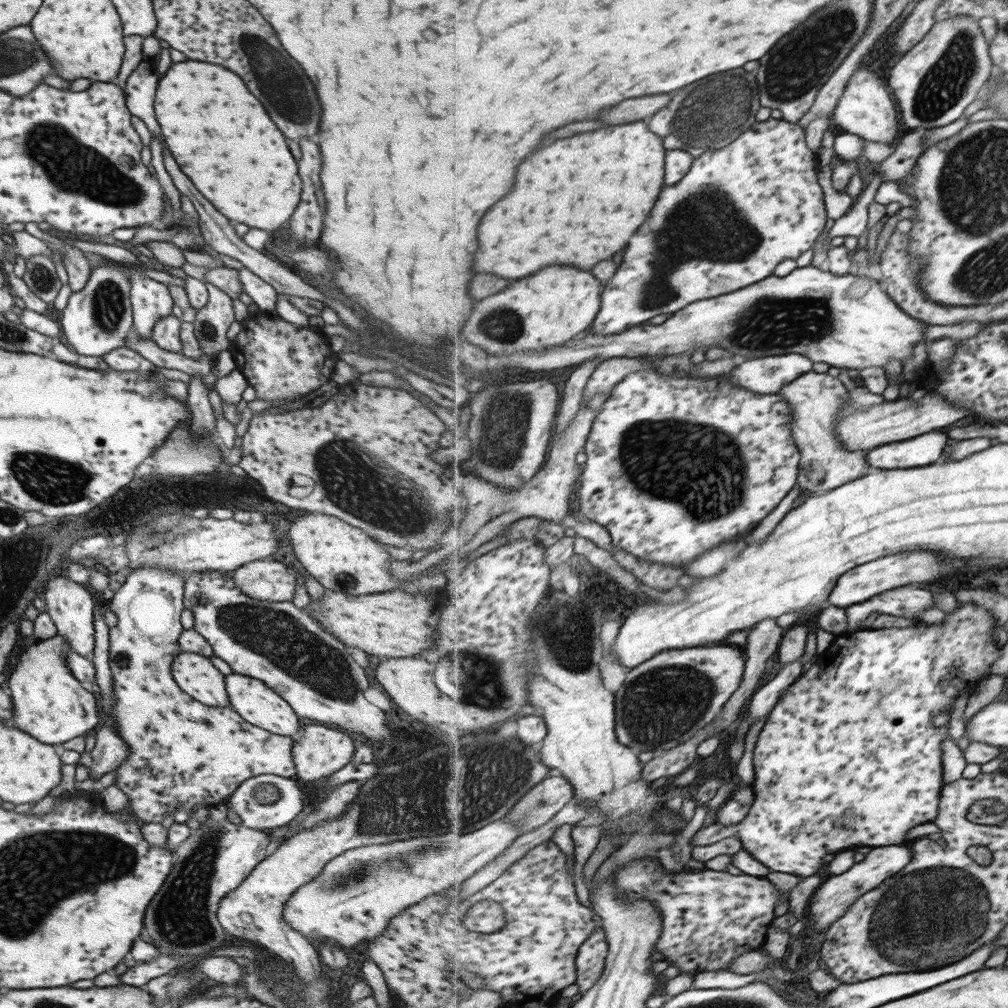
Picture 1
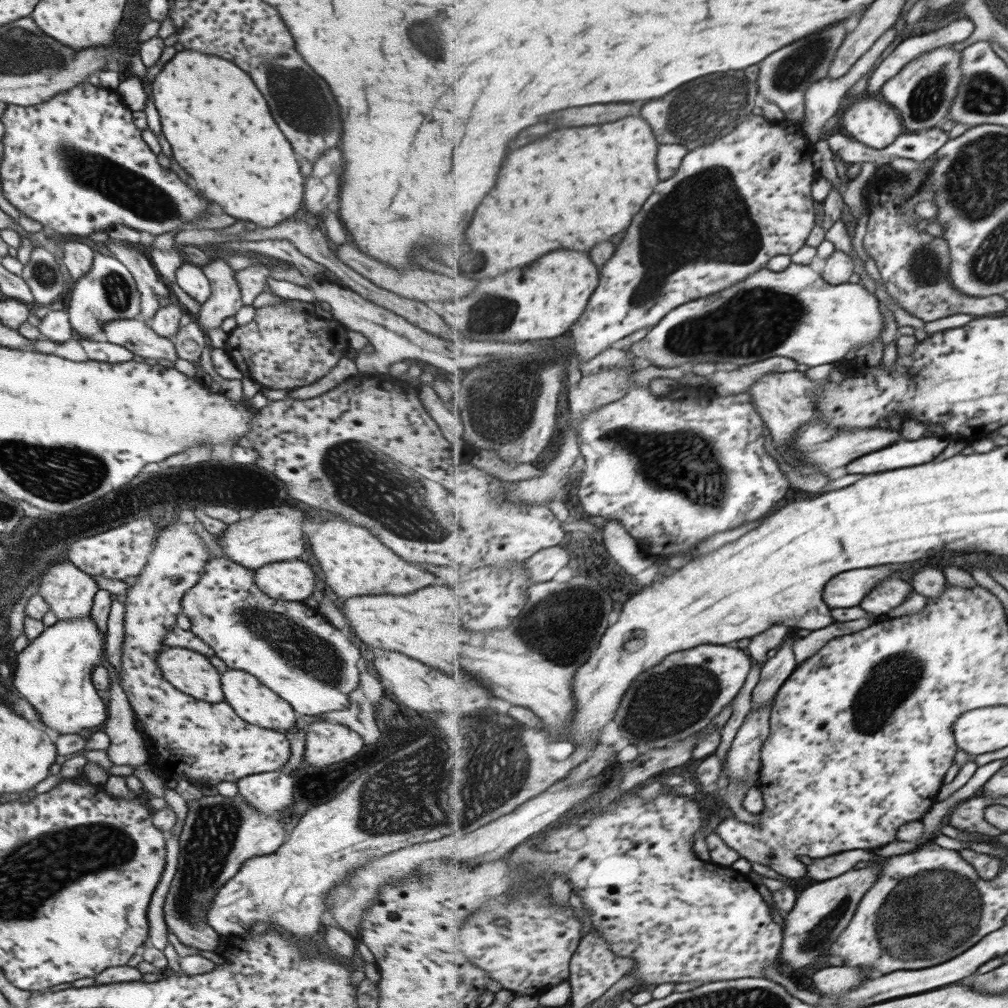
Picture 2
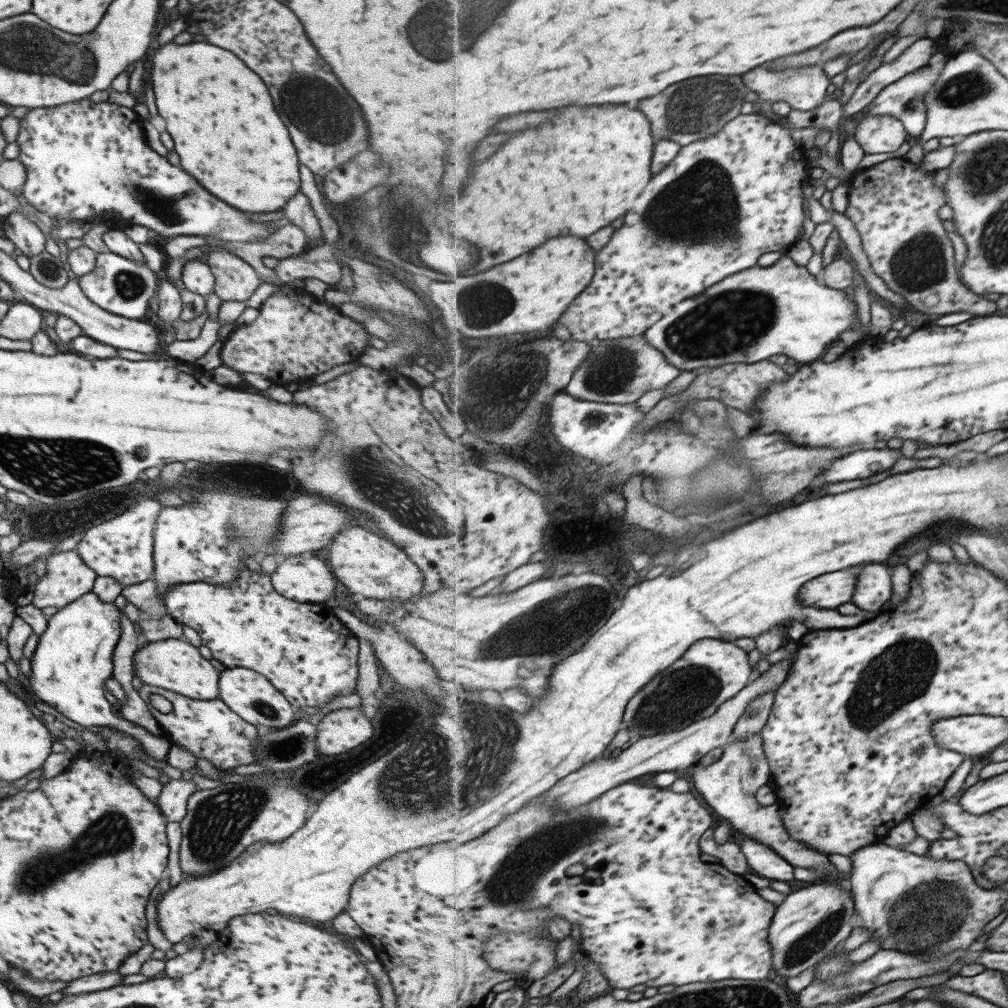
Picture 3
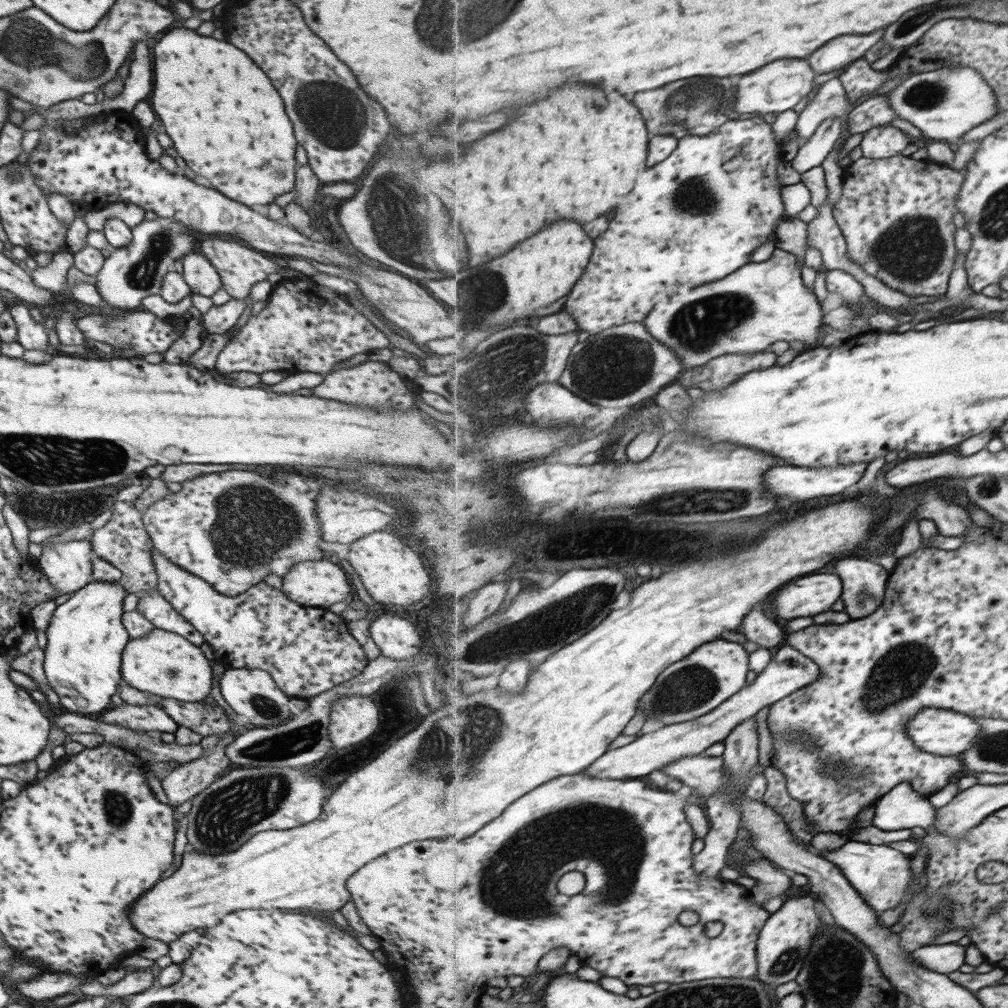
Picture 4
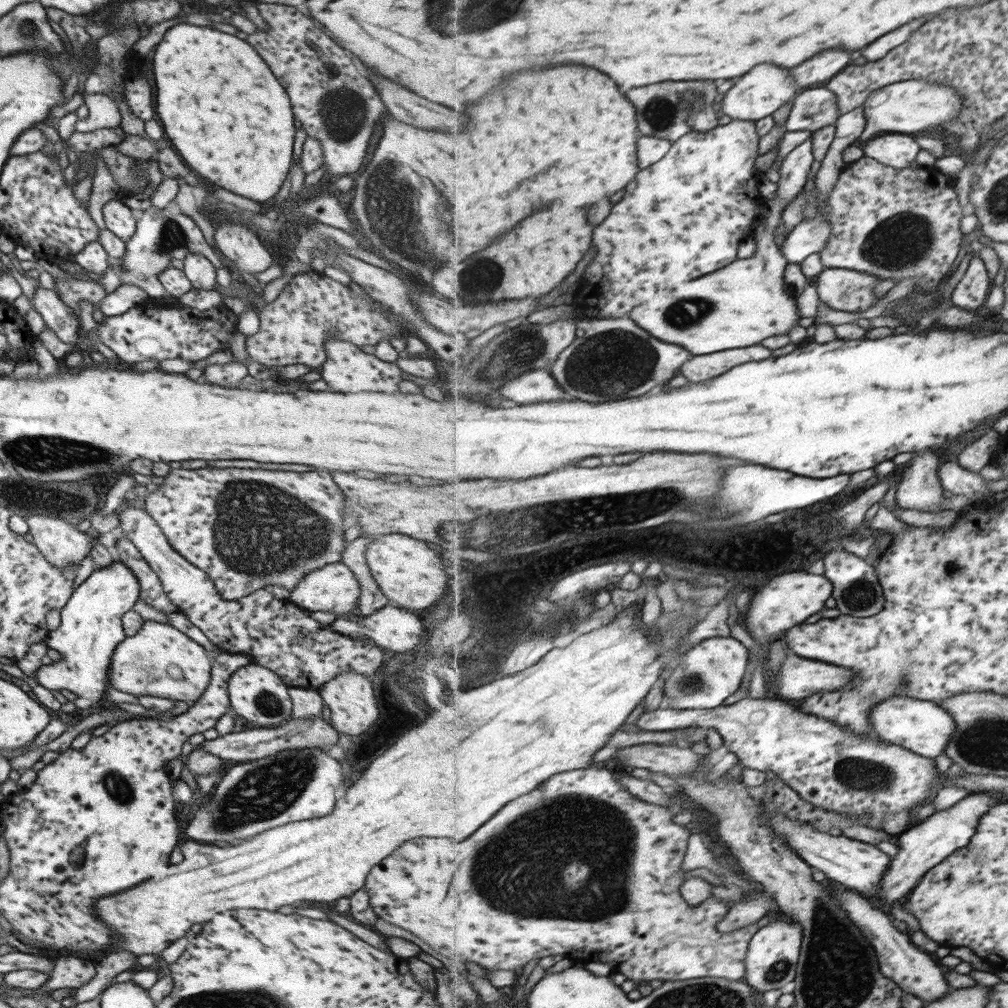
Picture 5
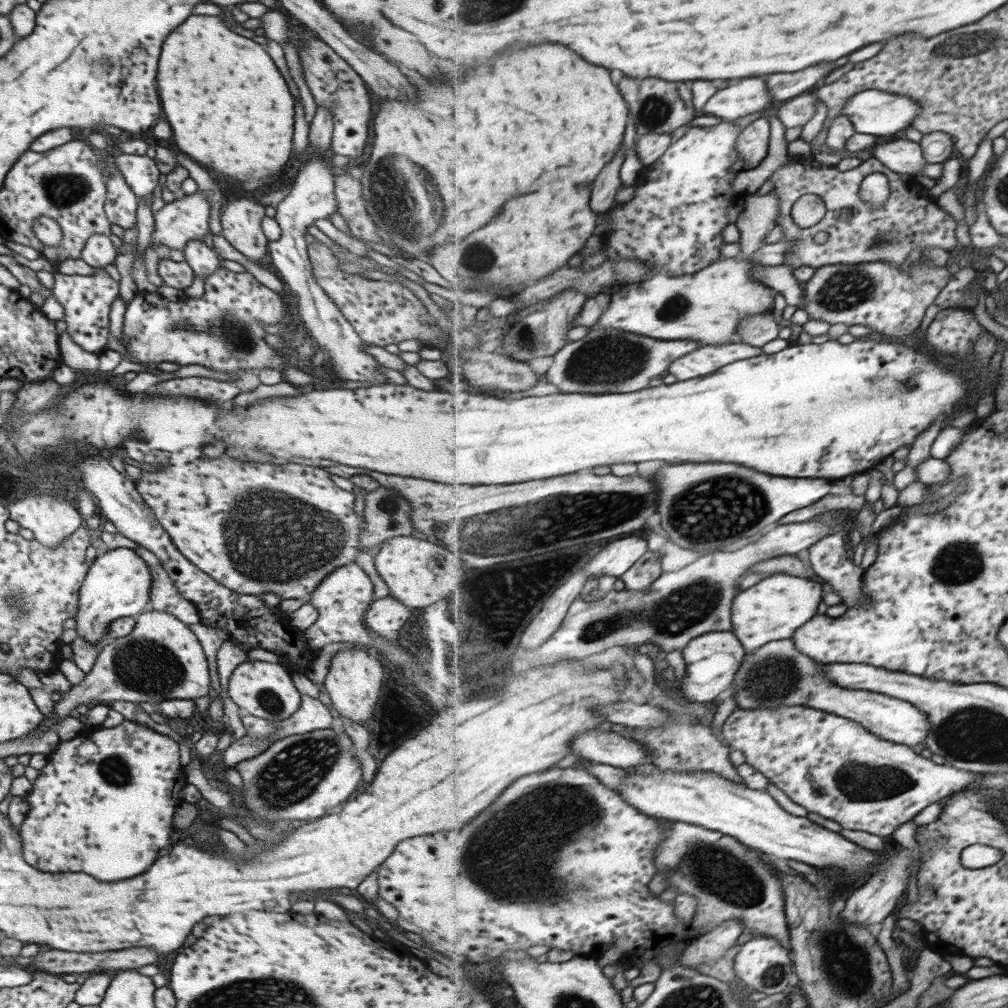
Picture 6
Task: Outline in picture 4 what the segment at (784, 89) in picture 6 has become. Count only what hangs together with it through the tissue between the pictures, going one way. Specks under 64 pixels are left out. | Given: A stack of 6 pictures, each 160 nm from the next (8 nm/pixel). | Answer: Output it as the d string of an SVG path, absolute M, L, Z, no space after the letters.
M875 32L873 36L841 36L839 40L831 40L809 58L810 65L816 74L835 72L846 68L857 59L864 58L869 48L873 48L883 38L883 32Z

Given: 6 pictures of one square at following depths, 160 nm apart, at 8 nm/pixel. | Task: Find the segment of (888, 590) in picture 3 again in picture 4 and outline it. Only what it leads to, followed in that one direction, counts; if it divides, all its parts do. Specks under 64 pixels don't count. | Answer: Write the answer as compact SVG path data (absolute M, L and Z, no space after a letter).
M843 558L836 561L835 572L843 578L843 602L851 619L874 615L885 600L890 573L881 566L861 558Z

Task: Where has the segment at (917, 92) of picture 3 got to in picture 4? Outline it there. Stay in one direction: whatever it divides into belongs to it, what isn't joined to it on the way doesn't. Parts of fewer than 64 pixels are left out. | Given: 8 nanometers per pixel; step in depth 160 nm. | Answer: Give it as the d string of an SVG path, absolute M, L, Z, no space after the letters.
M883 95L871 97L857 105L849 114L847 123L851 135L865 134L875 126L889 124L896 114L890 105L890 98Z

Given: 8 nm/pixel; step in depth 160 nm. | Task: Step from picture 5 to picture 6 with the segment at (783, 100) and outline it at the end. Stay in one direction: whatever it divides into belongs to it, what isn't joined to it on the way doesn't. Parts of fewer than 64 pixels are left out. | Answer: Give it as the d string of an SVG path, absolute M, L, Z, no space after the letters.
M763 76L759 78L742 79L737 85L719 89L704 104L707 115L718 116L725 121L737 120L755 112L763 112L775 100L768 92L768 86Z

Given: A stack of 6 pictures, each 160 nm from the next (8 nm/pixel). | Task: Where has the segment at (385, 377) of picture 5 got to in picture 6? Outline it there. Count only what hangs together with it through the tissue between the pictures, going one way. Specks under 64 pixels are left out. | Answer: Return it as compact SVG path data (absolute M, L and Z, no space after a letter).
M311 154L299 166L289 195L275 206L275 222L277 222L281 236L275 241L266 242L266 252L269 252L271 264L283 284L296 297L298 315L304 328L308 331L316 347L321 346L327 350L331 358L331 368L338 375L339 380L349 382L373 382L378 385L385 376L375 370L379 365L371 355L365 353L362 346L364 342L357 336L353 327L339 312L335 303L315 284L311 276L311 263L306 253L306 244L303 240L305 229L317 218L327 218L337 213L337 201L334 196L334 178L327 166L325 155Z

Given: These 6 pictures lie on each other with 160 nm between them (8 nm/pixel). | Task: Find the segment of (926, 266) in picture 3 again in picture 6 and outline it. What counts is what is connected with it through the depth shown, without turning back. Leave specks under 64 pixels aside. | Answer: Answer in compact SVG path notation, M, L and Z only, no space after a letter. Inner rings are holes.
M813 156L809 158L790 158L769 178L773 188L771 191L778 192L781 199L781 216L778 217L778 225L784 230L784 240L796 240L795 248L786 256L786 264L793 270L800 266L812 266L821 268L830 264L861 264L872 263L875 261L894 262L898 265L907 262L907 258L913 254L913 250L919 248L920 254L933 250L933 248L942 248L943 250L956 254L957 252L957 222L953 216L941 210L937 204L937 197L931 198L927 195L928 189L916 183L897 172L891 171L886 165L883 165L877 157L871 156L869 160L863 162L859 168L841 172L836 167L823 168L813 164ZM882 173L890 180L892 193L889 203L881 208L873 209L867 202L863 202L861 195L862 182L871 174ZM806 194L818 194L824 200L828 209L827 215L823 220L811 228L801 228L796 225L792 217L792 209L797 200L800 200Z

